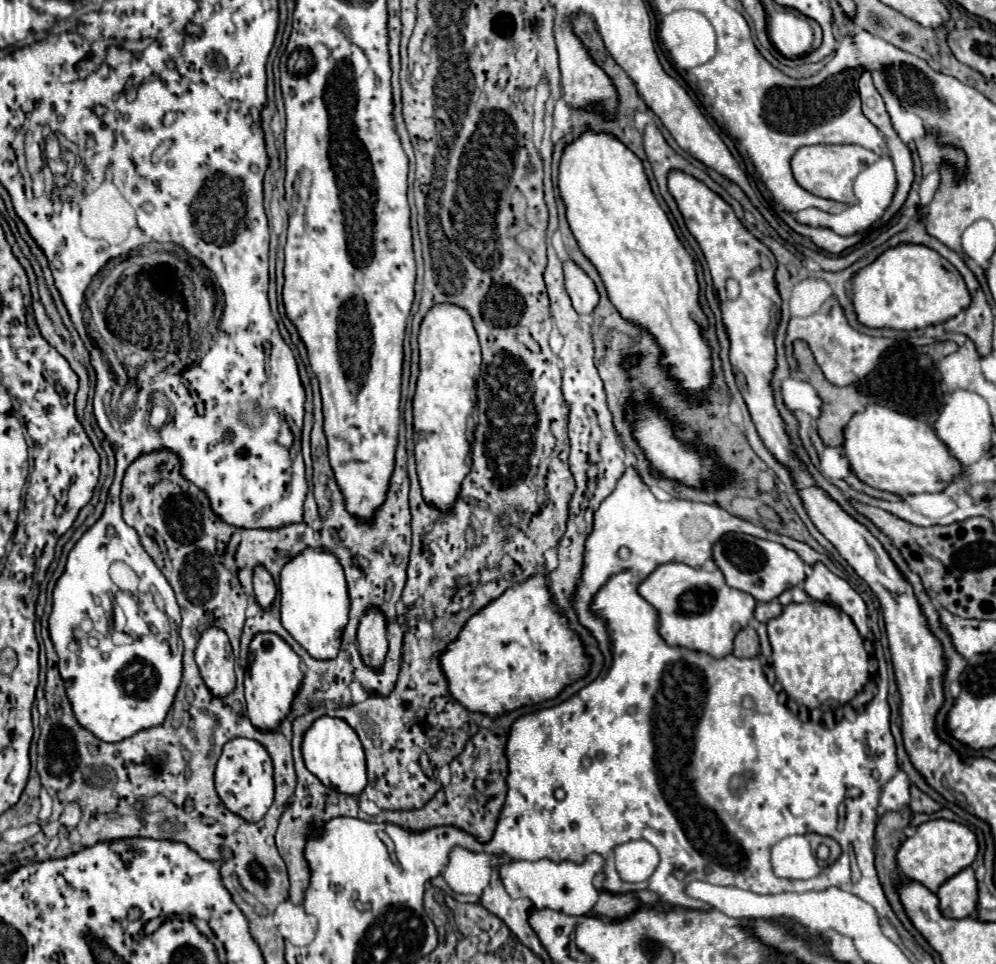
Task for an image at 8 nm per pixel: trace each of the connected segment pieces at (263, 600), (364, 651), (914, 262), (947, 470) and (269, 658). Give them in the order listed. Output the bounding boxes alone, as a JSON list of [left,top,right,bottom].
[[254,567,276,609],[358,609,388,671],[854,243,972,329],[844,405,962,497],[244,633,302,731]]

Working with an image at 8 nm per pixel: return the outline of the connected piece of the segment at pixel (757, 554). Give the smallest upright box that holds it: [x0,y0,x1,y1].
[714,533,804,601]

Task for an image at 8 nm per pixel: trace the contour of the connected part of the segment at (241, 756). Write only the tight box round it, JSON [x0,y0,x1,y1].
[216,737,274,821]

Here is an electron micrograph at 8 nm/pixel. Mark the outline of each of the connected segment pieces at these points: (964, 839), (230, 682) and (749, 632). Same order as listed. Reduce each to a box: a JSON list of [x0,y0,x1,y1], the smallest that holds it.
[[898,819,978,891],[196,627,234,697],[734,625,760,657]]

